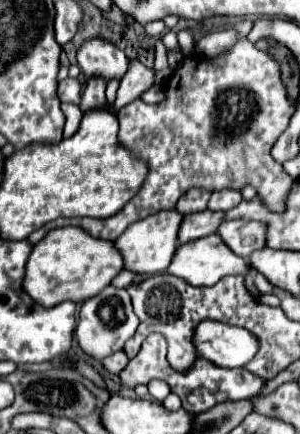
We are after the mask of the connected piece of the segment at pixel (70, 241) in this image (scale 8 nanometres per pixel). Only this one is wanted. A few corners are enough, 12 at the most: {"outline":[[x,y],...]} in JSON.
{"outline":[[80,226],[34,246],[22,286],[42,306],[84,302],[124,258]]}

